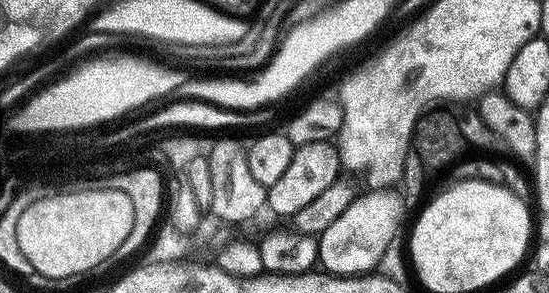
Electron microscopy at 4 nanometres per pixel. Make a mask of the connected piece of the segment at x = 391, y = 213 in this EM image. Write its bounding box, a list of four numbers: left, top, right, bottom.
[315,191,407,275]

